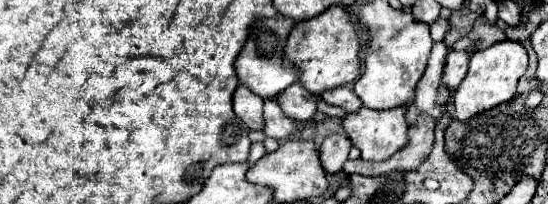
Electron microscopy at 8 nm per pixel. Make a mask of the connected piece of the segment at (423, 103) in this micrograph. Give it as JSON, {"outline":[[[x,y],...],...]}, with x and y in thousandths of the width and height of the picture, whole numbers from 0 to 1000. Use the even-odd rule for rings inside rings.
{"outline":[[[794,211],[786,279],[783,279],[779,348],[768,377],[768,397],[761,407],[761,475],[743,525],[743,603],[746,613],[761,603],[765,564],[783,564],[790,583],[805,574],[808,534],[797,505],[797,436],[801,436],[801,387],[805,387],[808,328],[812,328],[812,270],[816,270],[812,211]]]}

